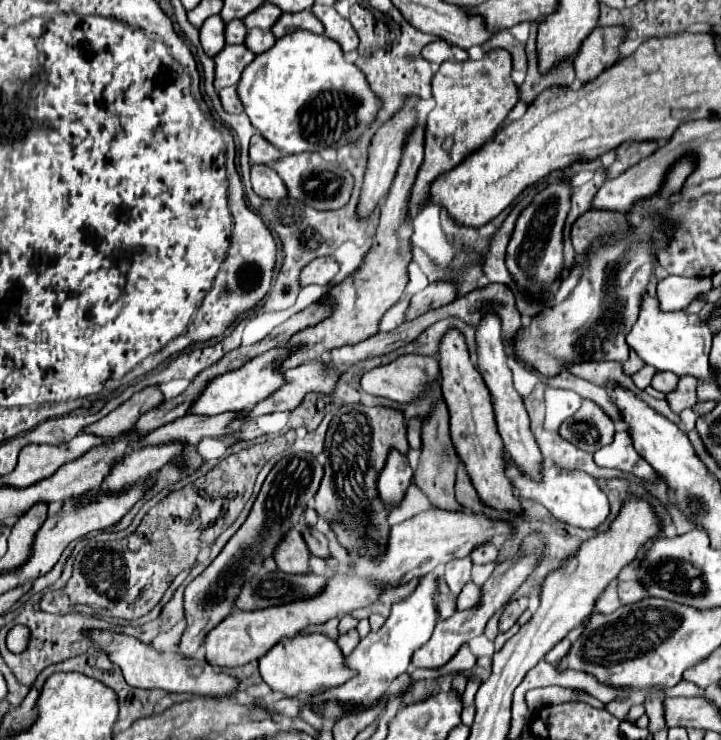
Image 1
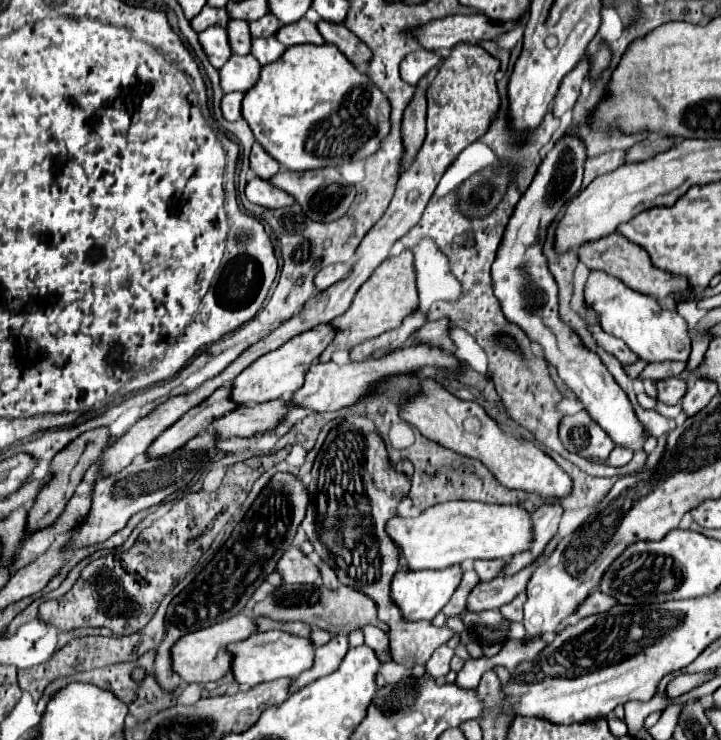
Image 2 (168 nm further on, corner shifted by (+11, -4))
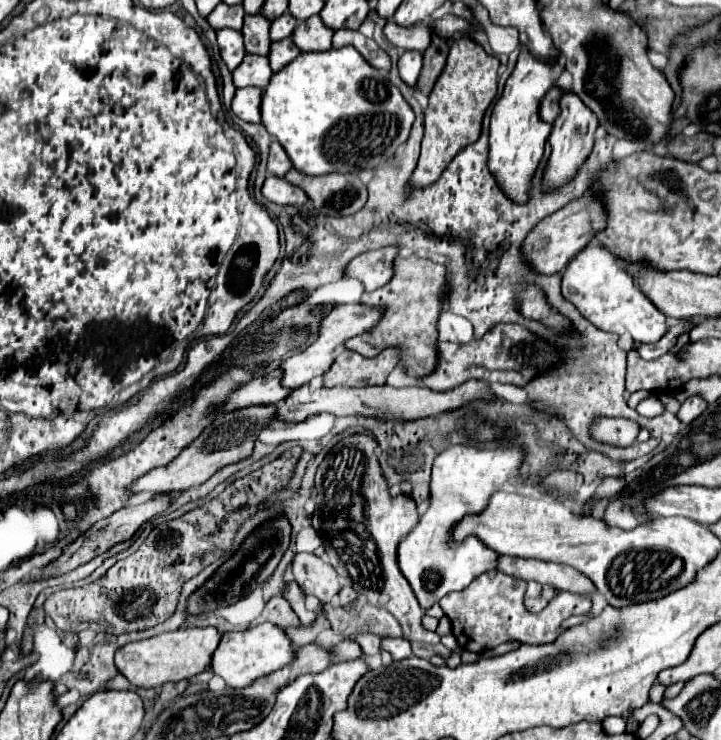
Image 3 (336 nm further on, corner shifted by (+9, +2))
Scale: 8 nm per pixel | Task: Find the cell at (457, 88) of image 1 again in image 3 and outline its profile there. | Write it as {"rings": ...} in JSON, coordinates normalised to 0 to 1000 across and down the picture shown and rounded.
{"rings":[[[649,49],[632,54],[624,65],[619,89],[613,100],[607,103],[599,124],[596,138],[588,151],[588,189],[585,189],[585,208],[580,216],[580,224],[571,238],[571,251],[591,251],[607,243],[607,238],[616,232],[616,227],[624,222],[624,216],[649,195],[663,189],[669,159],[674,146],[688,132],[688,116],[691,116],[691,78],[677,76],[669,62],[657,59]]]}

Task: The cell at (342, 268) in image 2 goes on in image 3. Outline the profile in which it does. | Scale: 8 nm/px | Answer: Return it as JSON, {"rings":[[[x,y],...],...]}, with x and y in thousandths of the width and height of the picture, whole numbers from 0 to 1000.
{"rings":[[[533,332],[508,343],[494,346],[483,362],[480,362],[480,373],[497,376],[508,392],[521,392],[533,384],[538,384],[546,373],[546,351],[552,346],[555,335],[552,332]]]}

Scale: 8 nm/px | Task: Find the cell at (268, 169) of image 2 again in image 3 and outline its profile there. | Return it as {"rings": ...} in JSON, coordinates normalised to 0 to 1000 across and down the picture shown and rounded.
{"rings":[[[377,189],[377,195],[374,195],[374,211],[372,211],[372,232],[380,235],[380,238],[386,238],[386,241],[394,241],[399,230],[405,230],[402,214],[397,211],[397,205],[386,195],[386,189]]]}

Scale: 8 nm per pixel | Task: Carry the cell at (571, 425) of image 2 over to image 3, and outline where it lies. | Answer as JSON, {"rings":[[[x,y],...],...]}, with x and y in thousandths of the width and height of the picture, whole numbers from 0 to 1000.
{"rings":[[[840,565],[824,570],[824,592],[840,600],[852,603],[874,603],[882,597],[882,589],[888,584],[885,570],[871,565]]]}

